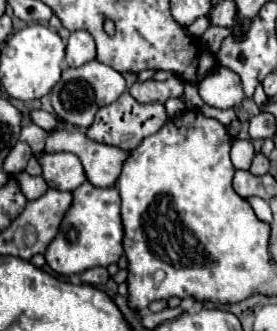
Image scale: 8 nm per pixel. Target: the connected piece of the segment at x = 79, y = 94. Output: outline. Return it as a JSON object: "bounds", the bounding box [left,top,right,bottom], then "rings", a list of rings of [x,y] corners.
{"bounds":[50,60,126,128],"rings":[[[92,60],[80,68],[66,68],[62,72],[60,82],[52,88],[50,100],[52,100],[52,108],[56,110],[60,120],[80,126],[80,128],[88,128],[94,120],[94,114],[102,106],[112,104],[124,90],[126,90],[126,82],[120,72],[112,70],[110,66],[106,66],[98,60]]]}

